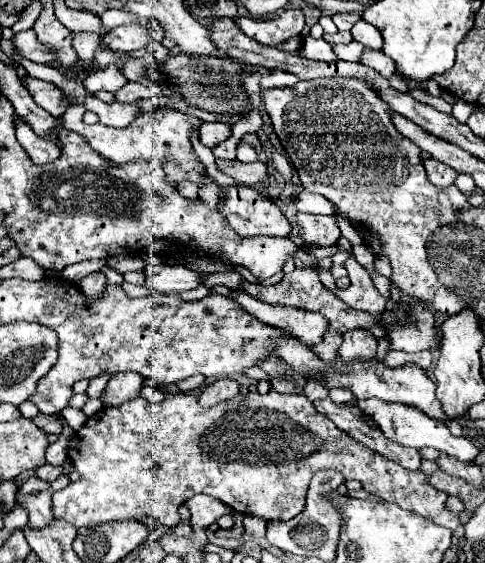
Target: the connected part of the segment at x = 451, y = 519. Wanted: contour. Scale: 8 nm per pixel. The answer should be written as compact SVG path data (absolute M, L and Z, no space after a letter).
M269 390L263 396L259 392L247 396L239 394L211 410L199 410L197 394L165 394L161 404L149 404L139 396L121 406L105 408L105 414L97 412L91 416L89 422L73 434L69 442L69 458L81 474L81 480L53 492L53 514L75 528L129 520L143 514L155 516L161 524L173 528L181 520L177 508L195 494L211 494L241 514L253 514L265 520L291 520L305 508L305 492L313 474L327 468L341 472L345 480L361 482L363 490L377 500L393 502L403 510L415 512L449 530L457 530L459 526L457 514L445 510L447 494L439 494L439 490L427 486L423 472L411 472L353 440L327 416L321 416L313 402L301 394L279 394L275 390Z

